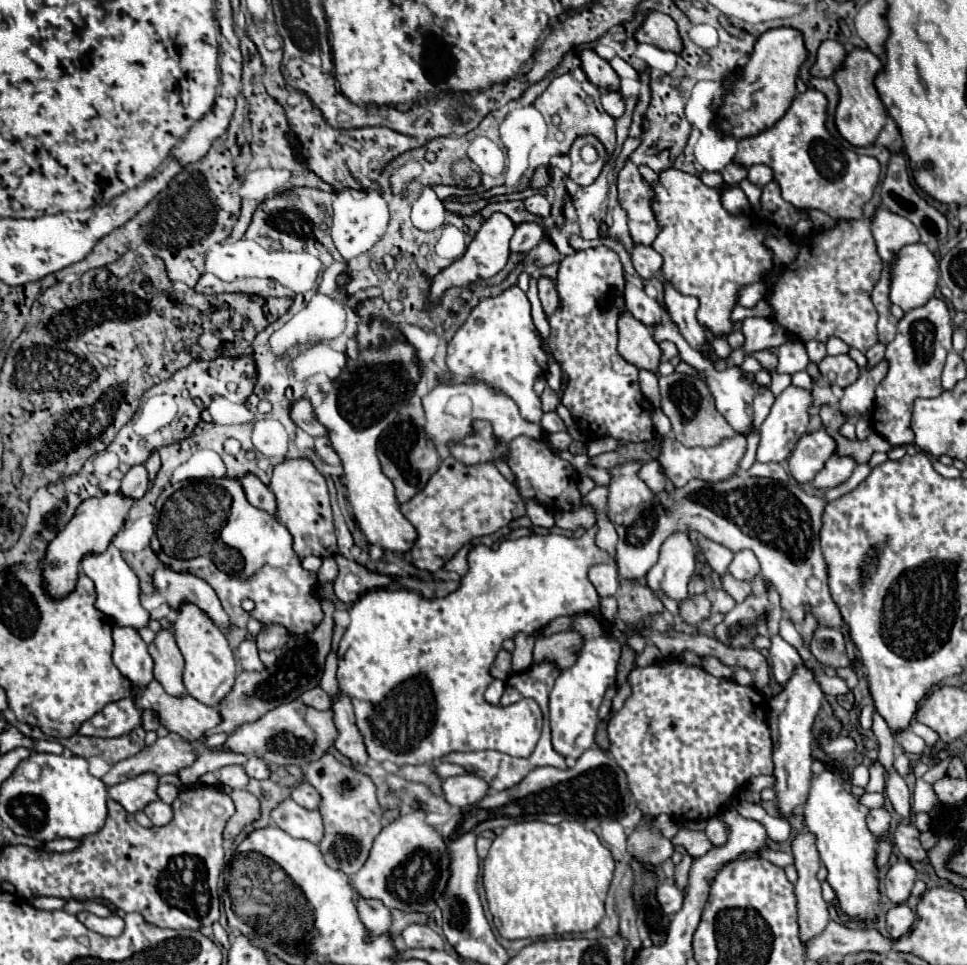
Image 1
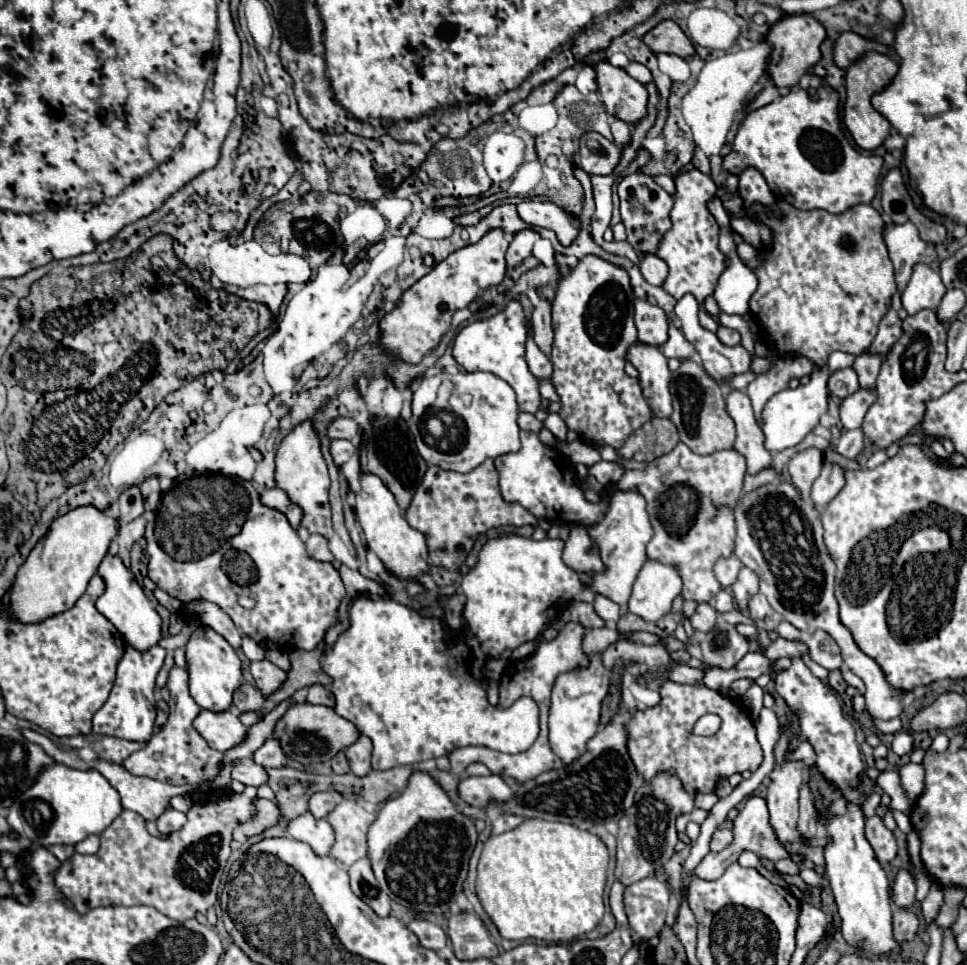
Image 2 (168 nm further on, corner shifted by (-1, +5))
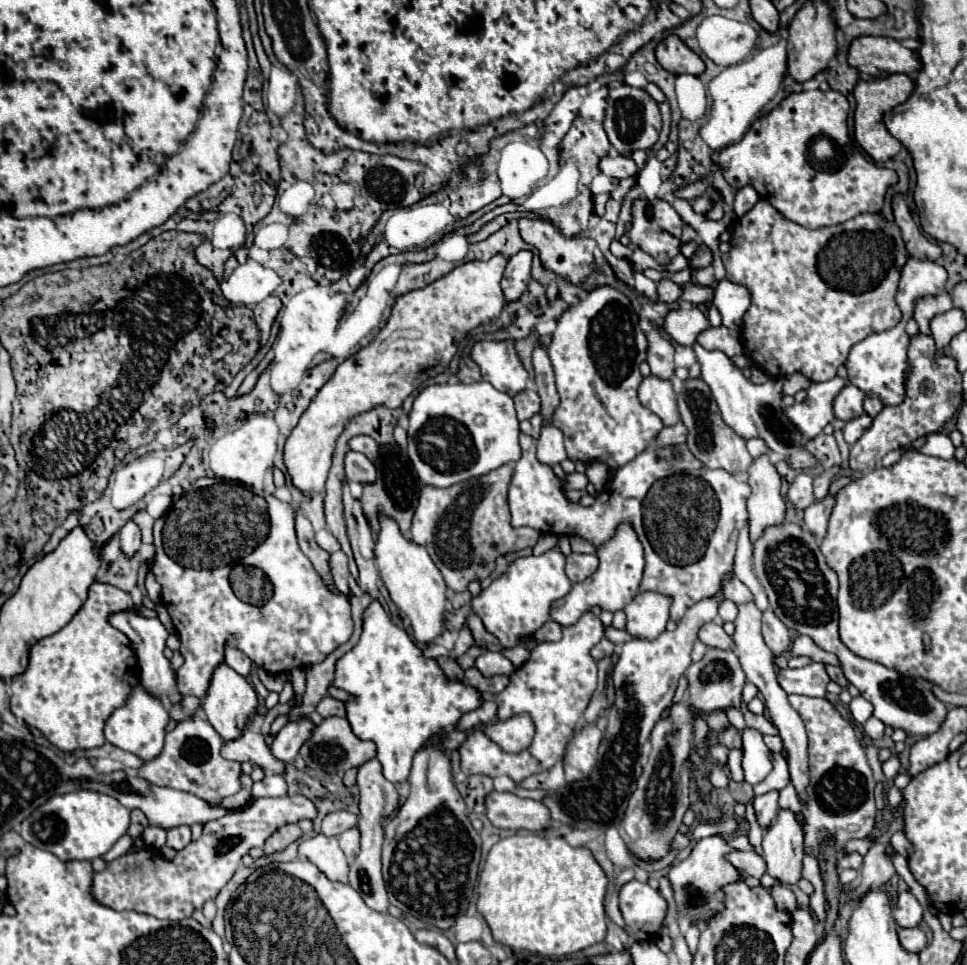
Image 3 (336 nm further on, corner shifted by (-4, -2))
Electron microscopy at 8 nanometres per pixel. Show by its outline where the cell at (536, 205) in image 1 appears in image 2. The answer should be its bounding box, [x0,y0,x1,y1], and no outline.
[518,200,578,246]

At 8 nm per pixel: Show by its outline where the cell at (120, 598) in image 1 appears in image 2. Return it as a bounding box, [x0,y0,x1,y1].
[96,554,162,650]

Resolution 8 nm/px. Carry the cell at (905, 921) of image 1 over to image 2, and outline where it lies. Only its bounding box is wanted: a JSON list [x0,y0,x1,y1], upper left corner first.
[894,908,920,942]

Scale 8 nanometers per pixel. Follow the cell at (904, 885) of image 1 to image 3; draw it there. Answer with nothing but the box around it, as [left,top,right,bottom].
[893,891,923,927]

